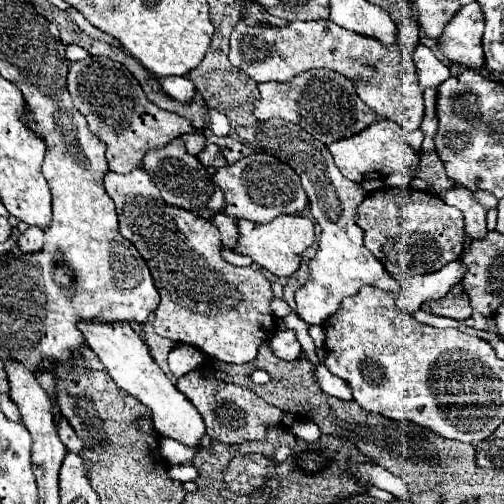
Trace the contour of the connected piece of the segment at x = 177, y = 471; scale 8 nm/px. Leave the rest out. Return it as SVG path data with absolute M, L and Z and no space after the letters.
M180 464L180 466L170 466L168 468L170 478L180 480L180 482L194 482L198 478L198 470L192 464Z

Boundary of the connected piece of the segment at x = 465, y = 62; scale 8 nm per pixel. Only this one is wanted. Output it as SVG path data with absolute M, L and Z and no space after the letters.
M466 4L450 20L450 24L446 24L442 36L438 38L438 48L450 64L480 70L484 66L482 32L484 16L480 4Z

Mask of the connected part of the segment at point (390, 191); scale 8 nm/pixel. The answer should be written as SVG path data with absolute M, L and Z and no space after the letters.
M382 188L370 192L356 208L356 224L364 230L364 246L392 276L436 272L444 264L460 260L464 250L462 212L444 204L438 196L414 188Z

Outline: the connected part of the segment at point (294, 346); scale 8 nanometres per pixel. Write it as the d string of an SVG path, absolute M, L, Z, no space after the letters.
M292 330L276 332L276 334L270 338L268 346L272 348L272 352L274 352L278 358L288 360L288 362L292 362L292 360L296 360L296 358L300 356L300 344L298 344L298 340L296 340L296 336L294 336Z

